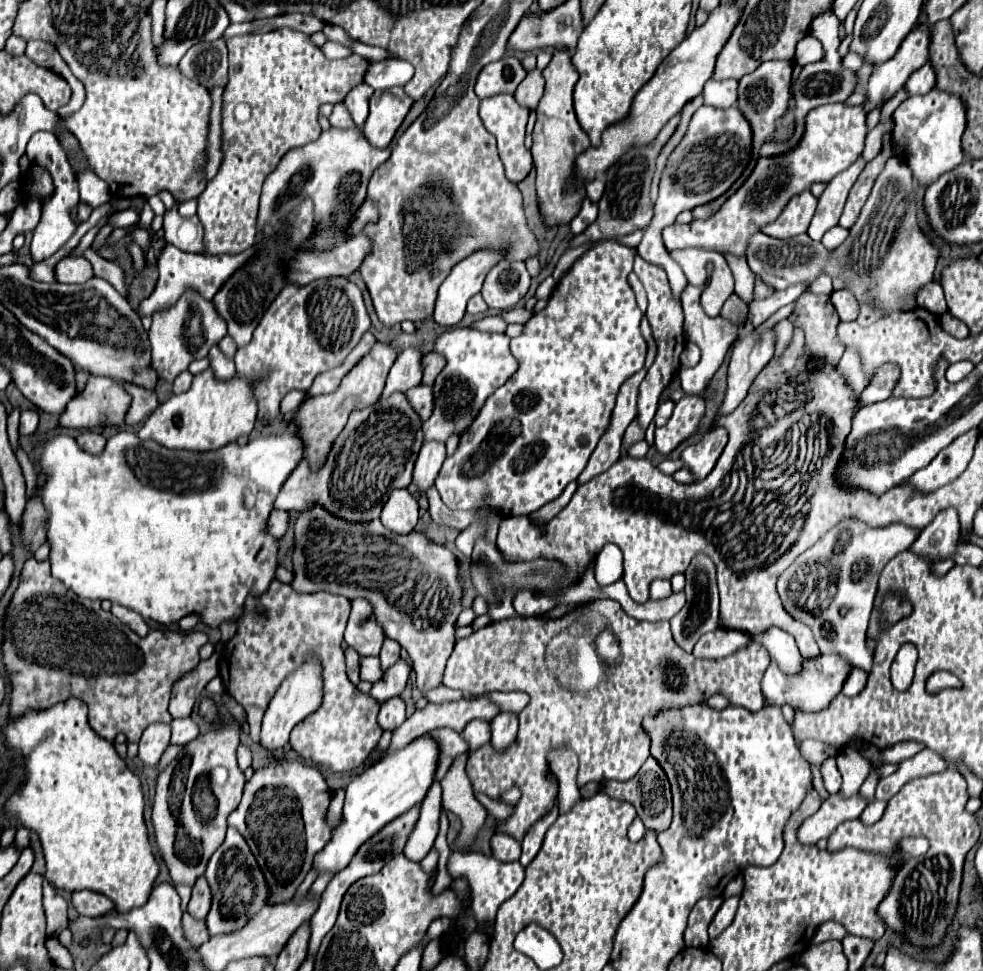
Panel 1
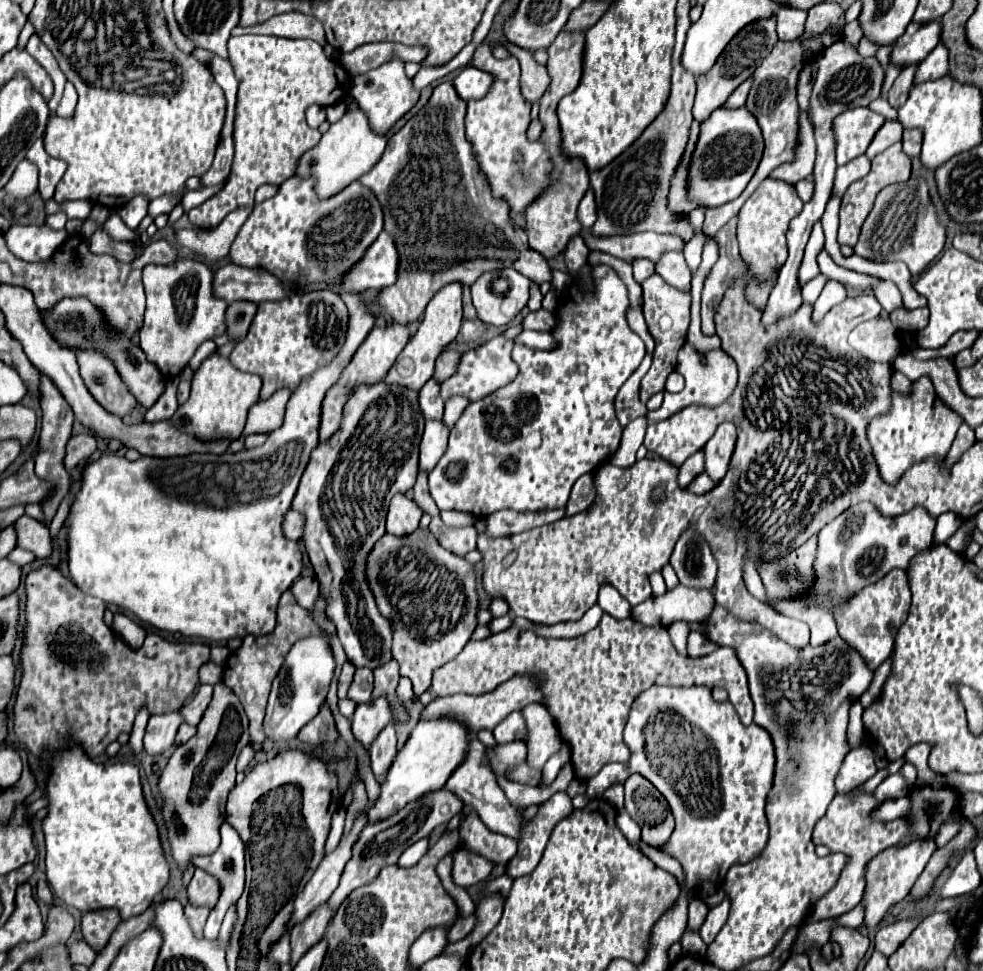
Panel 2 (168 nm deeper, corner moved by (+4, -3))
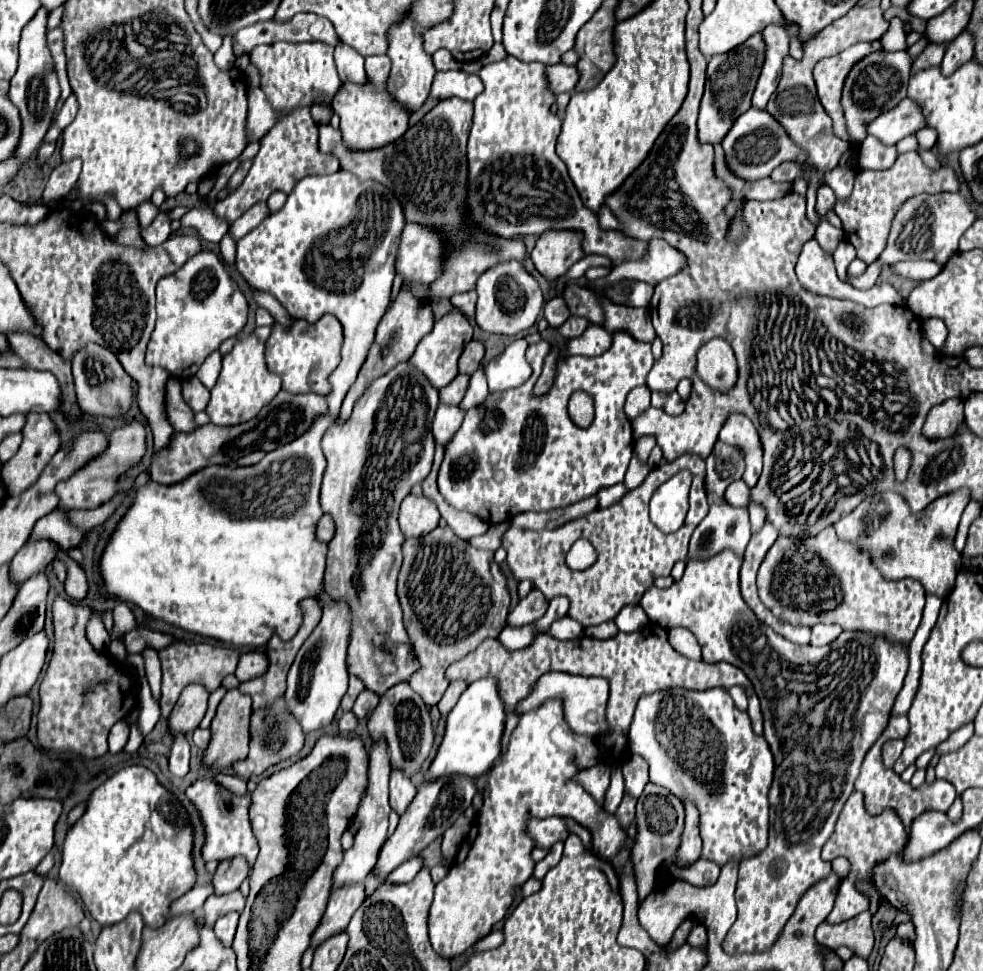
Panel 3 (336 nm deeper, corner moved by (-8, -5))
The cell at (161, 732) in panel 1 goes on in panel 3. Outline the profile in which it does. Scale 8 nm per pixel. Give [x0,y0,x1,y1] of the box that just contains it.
[168,684,210,734]

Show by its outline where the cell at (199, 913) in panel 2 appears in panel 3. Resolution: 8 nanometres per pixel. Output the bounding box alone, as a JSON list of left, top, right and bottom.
[206,890,246,920]

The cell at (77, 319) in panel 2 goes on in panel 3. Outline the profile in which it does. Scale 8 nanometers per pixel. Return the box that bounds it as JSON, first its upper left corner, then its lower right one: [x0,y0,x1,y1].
[166,378,198,432]

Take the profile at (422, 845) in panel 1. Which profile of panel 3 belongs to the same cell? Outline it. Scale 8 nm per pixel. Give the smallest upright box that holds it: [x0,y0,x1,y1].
[386,858,422,884]

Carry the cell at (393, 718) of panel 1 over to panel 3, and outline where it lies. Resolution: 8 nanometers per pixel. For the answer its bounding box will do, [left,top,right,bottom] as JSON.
[390,770,416,816]

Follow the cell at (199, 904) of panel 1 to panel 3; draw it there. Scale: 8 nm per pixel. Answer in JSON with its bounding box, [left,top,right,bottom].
[214,856,250,894]

